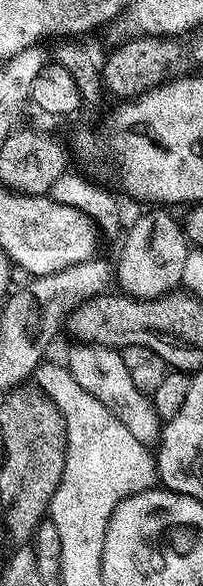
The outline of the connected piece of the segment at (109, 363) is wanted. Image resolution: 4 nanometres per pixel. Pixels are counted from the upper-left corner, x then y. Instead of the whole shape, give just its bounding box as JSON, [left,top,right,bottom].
[65,341,161,444]

